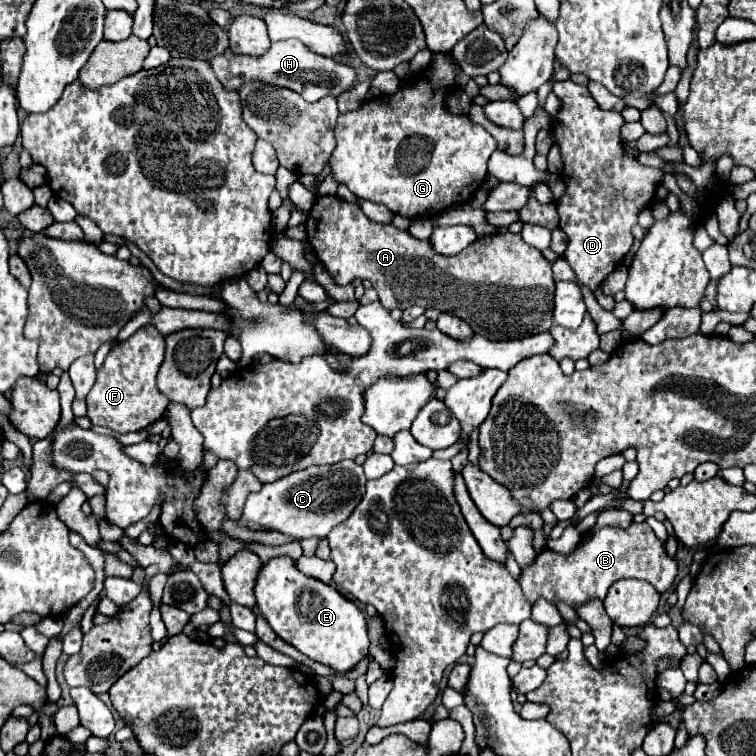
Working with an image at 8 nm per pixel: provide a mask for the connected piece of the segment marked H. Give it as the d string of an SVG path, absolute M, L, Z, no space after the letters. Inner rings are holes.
M297 39L273 43L269 53L265 53L265 57L235 57L233 53L225 51L225 55L215 57L211 61L211 67L217 73L219 81L225 83L227 89L237 91L243 83L265 81L265 83L271 83L271 85L289 87L289 89L301 93L303 99L307 99L307 101L319 101L325 95L337 97L337 95L345 93L357 81L357 73L355 73L353 67L349 67L347 63L335 61L331 57L311 53Z

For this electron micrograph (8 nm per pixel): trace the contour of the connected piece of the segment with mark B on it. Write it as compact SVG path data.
M603 527L597 533L589 533L581 537L577 549L573 555L563 557L551 549L545 549L537 555L535 563L523 569L519 585L525 593L525 597L535 603L539 597L549 599L555 603L557 599L563 599L567 605L581 605L589 601L591 597L605 599L609 587L619 579L645 579L649 581L659 593L665 593L671 589L675 575L677 575L677 563L675 559L669 559L665 553L665 545L659 543L659 539L623 539L625 529L617 527Z

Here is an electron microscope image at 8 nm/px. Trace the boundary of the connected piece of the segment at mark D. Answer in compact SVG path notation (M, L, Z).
M567 79L555 82L553 93L561 99L561 107L557 115L553 115L551 119L551 131L553 131L551 137L553 143L559 145L563 159L561 179L565 183L565 193L557 201L557 213L559 213L559 227L565 231L569 241L565 259L583 285L587 285L589 289L597 289L631 249L633 245L631 229L637 225L637 215L651 205L655 189L663 179L663 171L645 167L635 157L625 153L625 145L621 143L621 125L625 123L625 119L617 111L603 111L595 103L587 87Z

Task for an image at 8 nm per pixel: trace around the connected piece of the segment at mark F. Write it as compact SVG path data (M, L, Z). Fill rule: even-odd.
M153 325L141 327L127 341L119 341L105 357L101 369L97 371L97 381L85 399L89 421L115 433L131 433L161 419L169 405L169 399L157 387L157 371L163 359L165 337L153 329Z

